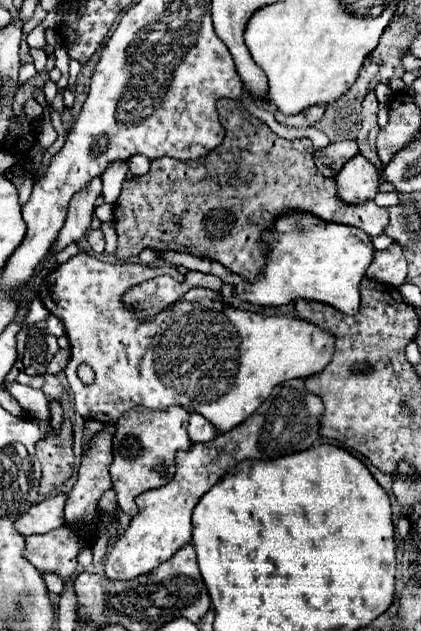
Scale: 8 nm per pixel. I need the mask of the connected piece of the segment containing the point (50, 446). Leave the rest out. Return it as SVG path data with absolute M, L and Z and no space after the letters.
M67 418L57 436L53 430L49 430L47 438L37 444L37 458L43 466L39 494L49 496L73 474L73 432Z

